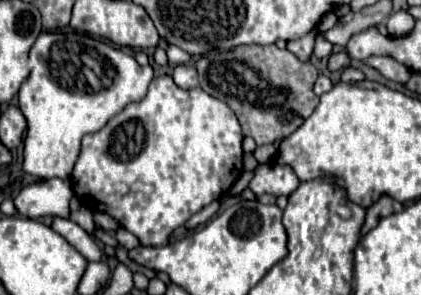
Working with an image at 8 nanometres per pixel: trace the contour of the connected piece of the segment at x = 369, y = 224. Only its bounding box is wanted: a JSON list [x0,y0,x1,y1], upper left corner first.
[361,196,403,236]

